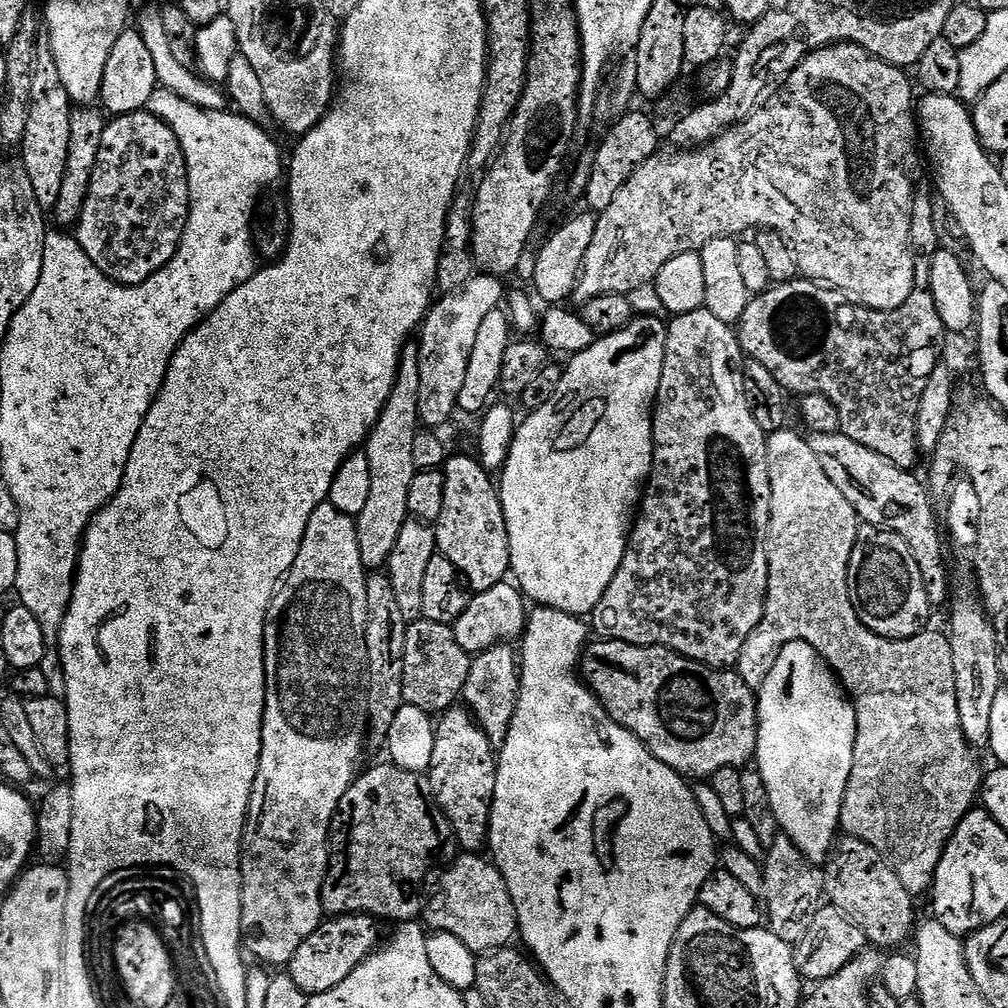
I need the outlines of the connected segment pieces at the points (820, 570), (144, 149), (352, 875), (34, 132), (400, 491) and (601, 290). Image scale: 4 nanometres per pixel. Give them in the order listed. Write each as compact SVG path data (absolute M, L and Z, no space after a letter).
M785 430L783 432L774 432L768 436L766 442L766 462L768 463L768 473L770 474L770 522L768 523L768 534L766 537L766 543L768 546L768 597L766 598L766 610L764 611L764 617L762 622L758 622L758 626L754 626L754 634L750 634L750 638L746 638L746 646L742 646L742 654L738 658L738 662L734 665L735 671L739 672L742 682L746 682L746 686L750 686L753 690L759 690L763 686L764 680L770 674L770 670L774 666L776 661L776 655L780 653L781 648L784 648L790 642L795 640L801 640L806 642L810 646L814 646L814 650L818 650L818 654L822 659L828 663L829 668L836 673L836 679L840 681L844 686L845 692L848 693L848 698L852 702L852 709L856 711L856 741L854 742L854 758L852 765L850 766L849 778L846 782L844 801L842 802L842 814L840 815L841 829L847 835L858 838L862 842L866 842L870 846L874 846L874 850L878 850L878 854L882 854L887 860L888 864L894 870L894 874L898 874L898 882L902 882L902 886L906 886L906 890L914 898L920 898L920 895L927 893L932 886L932 877L936 874L936 867L938 862L942 858L944 853L944 847L948 844L948 839L954 834L954 830L960 825L960 819L965 816L966 813L973 811L975 802L977 803L978 797L982 792L982 771L980 772L980 764L976 761L977 753L970 747L968 740L962 734L962 726L960 725L960 719L958 718L958 698L956 697L956 691L954 690L954 654L950 654L950 642L947 635L941 634L939 636L936 632L931 630L925 630L919 632L917 636L912 636L909 640L898 640L895 638L889 638L888 636L879 636L874 634L865 624L858 618L858 614L854 610L854 606L850 602L850 590L848 589L848 567L850 566L850 554L854 550L856 545L856 535L860 529L862 523L859 516L856 515L854 506L850 506L850 502L846 502L846 497L843 496L842 490L838 490L838 486L834 486L834 482L830 482L830 478L826 478L826 474L822 470L822 466L818 463L818 458L814 458L814 454L810 450L808 440L805 437L800 437L798 433L791 432L791 430Z
M147 110L131 112L125 116L109 119L105 123L104 133L102 134L102 147L98 149L98 162L94 162L94 174L90 182L90 190L88 191L88 197L84 203L80 219L74 225L74 235L77 242L82 246L82 250L90 258L90 262L94 262L94 266L98 266L98 270L102 270L102 274L106 274L118 284L127 284L129 286L145 284L154 273L165 268L174 258L174 254L180 245L182 234L186 230L188 206L188 171L186 170L184 155L180 150L180 144L176 140L176 135L164 125L163 120L159 116L154 116Z
M383 762L377 768L372 768L368 773L357 775L352 785L346 790L346 794L340 799L340 805L336 807L336 816L332 819L332 831L330 833L330 851L328 854L328 873L324 879L322 886L322 902L324 903L324 911L329 917L334 916L354 916L363 914L365 916L374 916L381 921L396 920L395 922L412 922L421 915L422 912L422 896L420 900L419 884L428 876L428 871L432 868L432 863L440 856L440 851L454 840L454 833L450 822L445 818L440 807L436 805L435 799L426 787L425 781L419 772L407 772L396 767L391 762Z
M45 64L45 68L44 65L37 67L30 86L22 167L30 178L30 186L34 186L34 198L40 207L52 210L62 190L62 178L66 178L66 154L70 154L70 118L74 105L66 94L66 86L62 86L62 78L58 78L56 65Z
M405 347L396 370L396 384L366 441L366 455L370 462L370 498L366 498L366 506L362 514L355 517L355 521L360 560L368 570L383 569L387 565L398 542L398 534L410 516L408 495L418 473L414 466L412 447L418 433L416 391L419 381L420 355L415 347Z
M831 44L830 47L820 48L808 55L791 74L784 77L779 87L752 115L729 128L718 139L703 145L699 150L671 150L665 156L654 155L642 162L642 166L638 166L634 174L630 174L626 186L618 190L614 202L610 202L610 206L606 206L606 210L596 216L594 238L590 238L586 258L582 258L582 266L576 279L574 300L577 300L577 305L583 306L590 302L590 298L598 298L602 294L628 296L647 284L649 287L666 262L687 252L699 253L714 238L740 238L743 232L767 230L777 232L790 245L799 275L803 279L827 286L851 298L861 308L870 308L874 312L898 310L898 306L902 306L902 302L906 302L906 298L910 298L916 288L916 265L910 255L910 222L916 189L914 180L918 170L918 154L920 155L920 135L915 116L916 97L912 94L908 75L905 69L878 60L857 44Z

